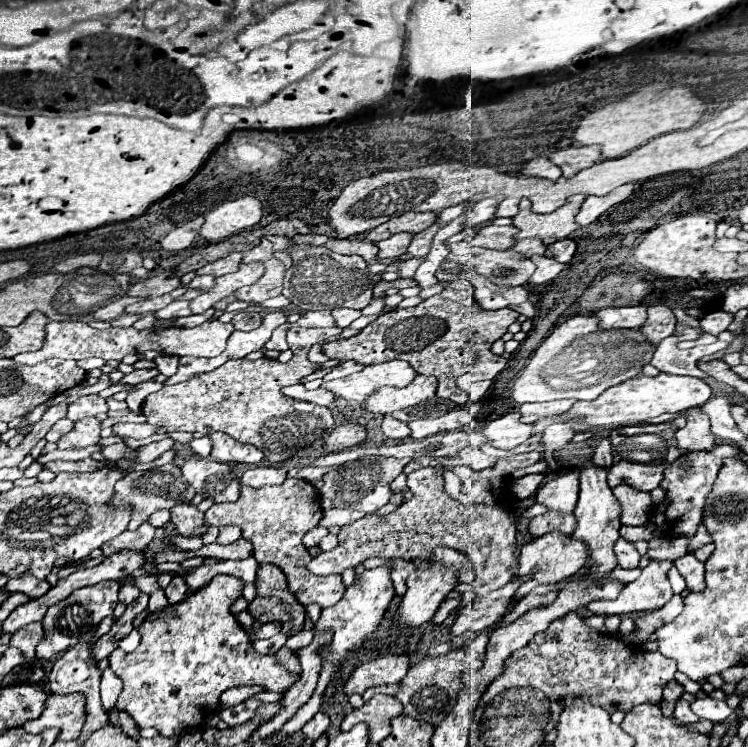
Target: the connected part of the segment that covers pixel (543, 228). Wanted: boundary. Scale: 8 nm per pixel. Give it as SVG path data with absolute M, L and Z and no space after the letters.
M579 193L575 197L569 197L565 205L551 213L535 213L531 209L529 199L521 199L519 213L513 217L513 225L519 227L517 239L525 237L541 237L545 245L551 245L563 237L569 237L579 225L575 223L575 215L579 213L583 201L587 195Z

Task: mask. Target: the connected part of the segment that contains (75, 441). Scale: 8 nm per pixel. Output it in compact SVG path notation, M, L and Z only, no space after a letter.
M87 417L75 423L73 431L63 435L57 443L59 449L75 449L75 447L89 447L101 439L101 421L97 417Z

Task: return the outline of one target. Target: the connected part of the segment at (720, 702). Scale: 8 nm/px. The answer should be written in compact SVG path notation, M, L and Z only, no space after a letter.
M713 697L695 699L691 703L691 711L699 719L709 719L713 723L719 723L719 719L727 719L731 715L731 707L725 703L725 699L713 699Z

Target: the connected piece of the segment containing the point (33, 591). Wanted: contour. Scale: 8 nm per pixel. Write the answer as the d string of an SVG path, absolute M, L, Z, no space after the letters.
M25 575L25 579L9 579L9 583L5 585L5 589L9 593L25 593L27 597L41 597L45 595L51 585L47 581L39 581L39 579L33 579L33 575Z

